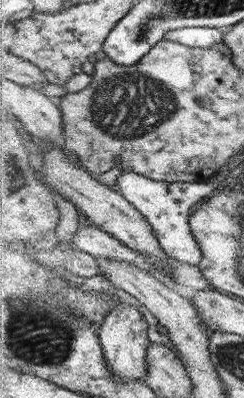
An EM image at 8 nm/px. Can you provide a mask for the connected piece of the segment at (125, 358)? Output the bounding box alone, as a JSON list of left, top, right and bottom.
[101,303,151,381]

